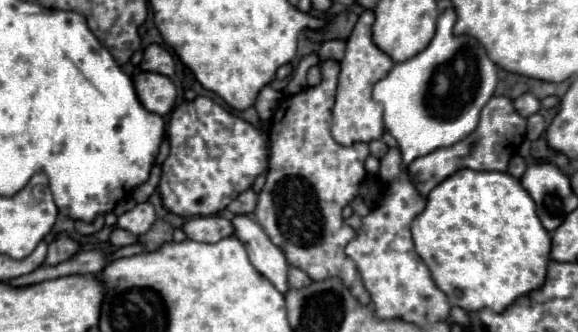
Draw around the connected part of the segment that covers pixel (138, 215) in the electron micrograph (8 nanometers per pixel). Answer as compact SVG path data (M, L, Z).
M142 202L142 204L136 204L132 210L124 212L122 216L118 216L116 226L140 236L140 234L146 234L150 230L154 220L156 220L154 206L150 202Z

